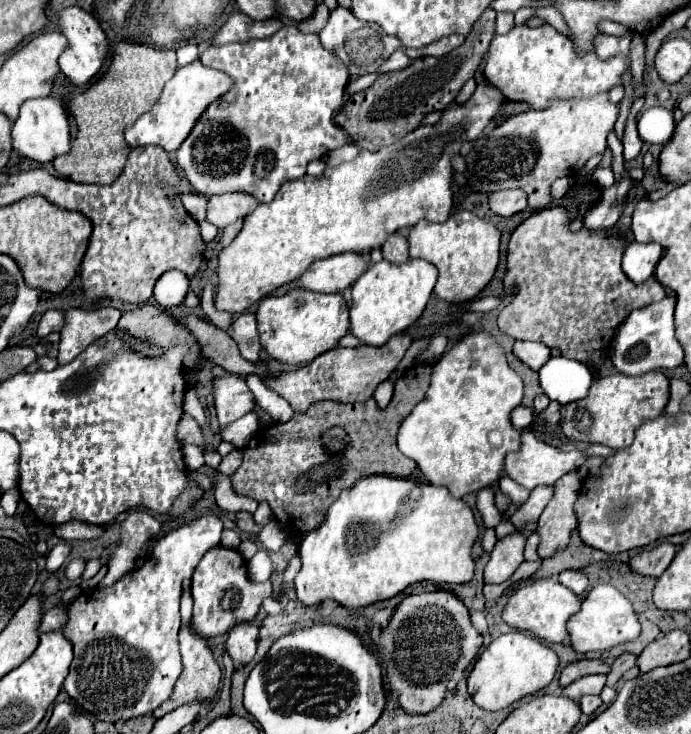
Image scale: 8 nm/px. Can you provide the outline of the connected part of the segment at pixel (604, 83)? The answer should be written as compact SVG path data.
M522 25L492 39L484 75L508 101L528 103L530 109L546 109L556 99L588 99L596 93L610 91L612 87L622 85L626 69L628 61L624 57L602 61L596 53L576 55L574 43L566 35L560 35L552 25L536 29Z

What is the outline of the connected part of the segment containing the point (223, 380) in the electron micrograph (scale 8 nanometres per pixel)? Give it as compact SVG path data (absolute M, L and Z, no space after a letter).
M224 373L214 377L214 407L220 425L228 425L252 411L254 395L246 387L244 379L236 373Z

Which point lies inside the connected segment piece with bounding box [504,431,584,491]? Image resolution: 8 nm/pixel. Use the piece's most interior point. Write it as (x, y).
(537, 463)

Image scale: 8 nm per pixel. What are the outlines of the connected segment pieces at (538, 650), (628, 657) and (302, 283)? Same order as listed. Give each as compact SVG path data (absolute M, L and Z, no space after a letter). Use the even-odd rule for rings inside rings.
M512 631L494 639L476 659L468 675L468 693L474 703L486 711L506 709L518 699L542 691L558 669L558 657L552 649L522 631Z
M632 653L620 655L620 657L614 661L612 671L608 673L608 685L610 685L610 687L616 687L618 679L620 679L628 669L632 669L634 665L636 665L636 655L632 655Z
M340 253L328 259L320 259L310 265L310 269L292 283L294 287L304 287L318 293L342 293L350 287L370 265L360 253Z

